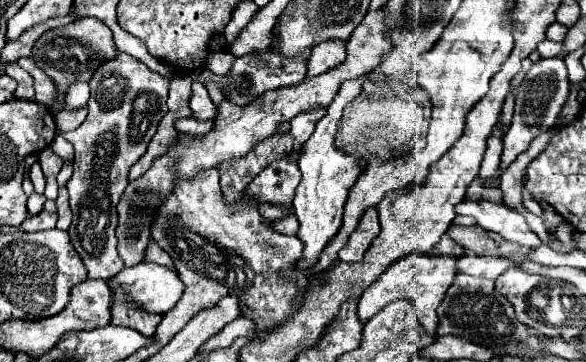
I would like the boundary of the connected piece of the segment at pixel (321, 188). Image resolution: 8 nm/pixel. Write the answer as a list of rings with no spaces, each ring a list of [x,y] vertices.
[[[372,76],[372,78],[356,78],[356,80],[346,80],[340,86],[340,92],[336,94],[336,98],[332,100],[332,104],[328,106],[328,112],[324,118],[320,118],[316,122],[314,134],[304,142],[304,148],[300,150],[300,158],[298,158],[298,168],[302,172],[302,180],[296,188],[294,194],[294,214],[298,218],[298,232],[296,236],[302,240],[304,250],[302,250],[302,258],[296,262],[296,270],[308,270],[312,268],[318,258],[320,252],[326,248],[326,244],[338,234],[340,226],[342,226],[342,212],[344,212],[344,204],[348,200],[348,192],[352,188],[352,184],[358,180],[362,168],[356,166],[354,156],[348,156],[344,152],[340,152],[338,148],[334,148],[334,134],[338,128],[338,122],[342,118],[342,110],[348,102],[352,102],[360,92],[362,92],[362,84],[366,80],[380,80],[380,76]]]

